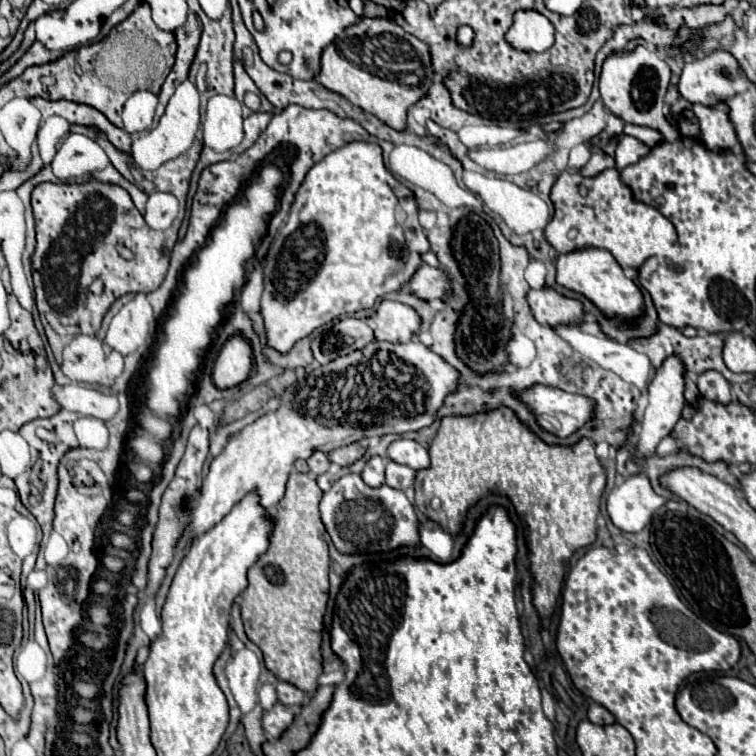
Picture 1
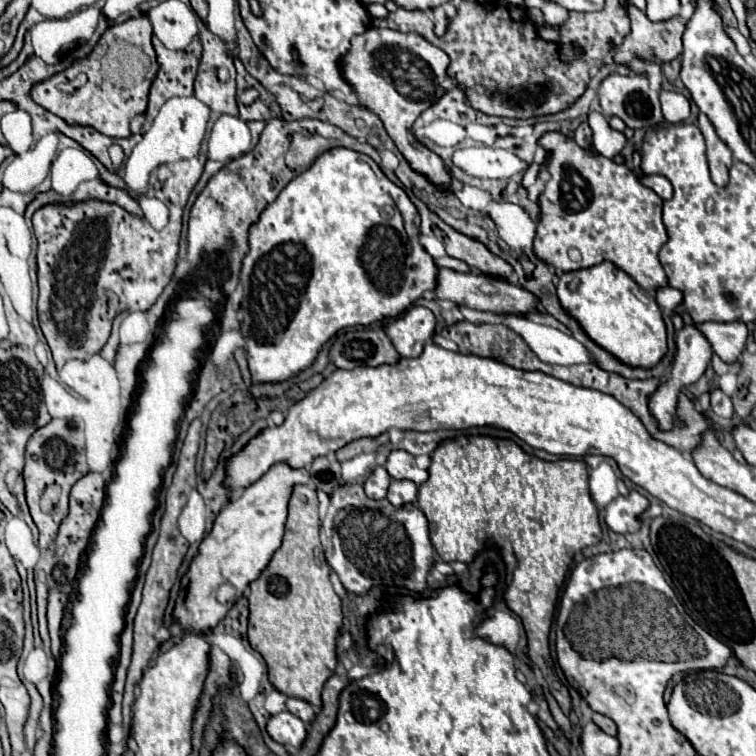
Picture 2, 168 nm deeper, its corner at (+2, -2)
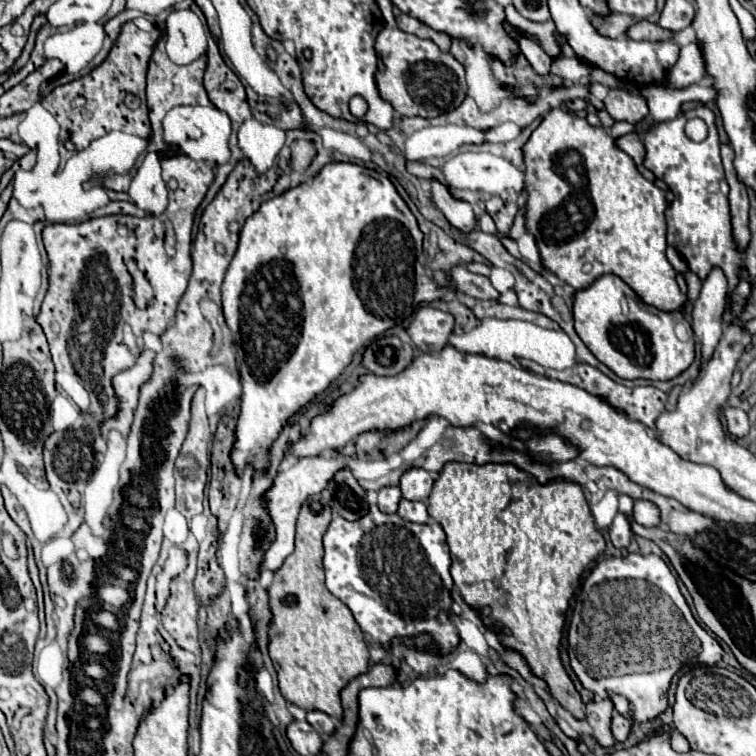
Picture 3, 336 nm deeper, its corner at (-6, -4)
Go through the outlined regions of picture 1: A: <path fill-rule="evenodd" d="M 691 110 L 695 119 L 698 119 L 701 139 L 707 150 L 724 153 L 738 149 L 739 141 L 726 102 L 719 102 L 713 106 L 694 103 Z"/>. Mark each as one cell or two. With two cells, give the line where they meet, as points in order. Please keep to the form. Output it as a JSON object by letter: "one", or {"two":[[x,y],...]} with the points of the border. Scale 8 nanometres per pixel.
{"A":"one"}

